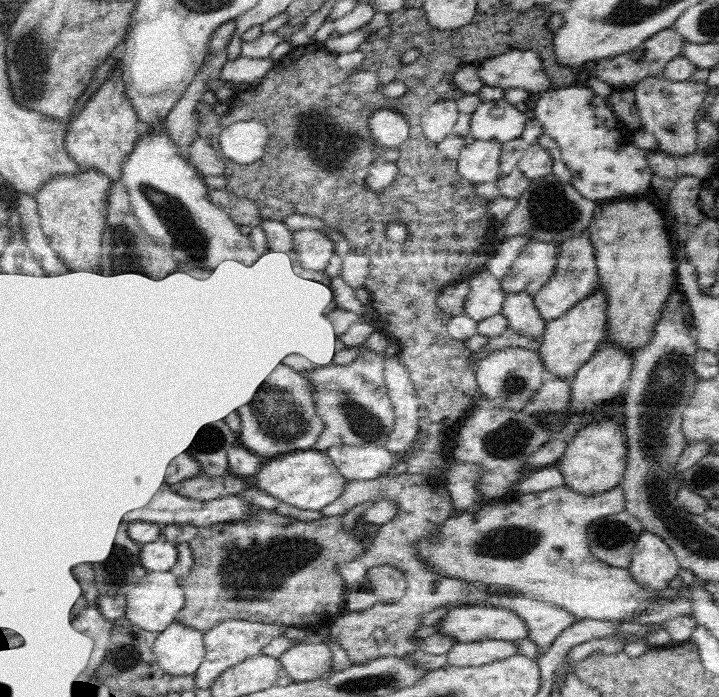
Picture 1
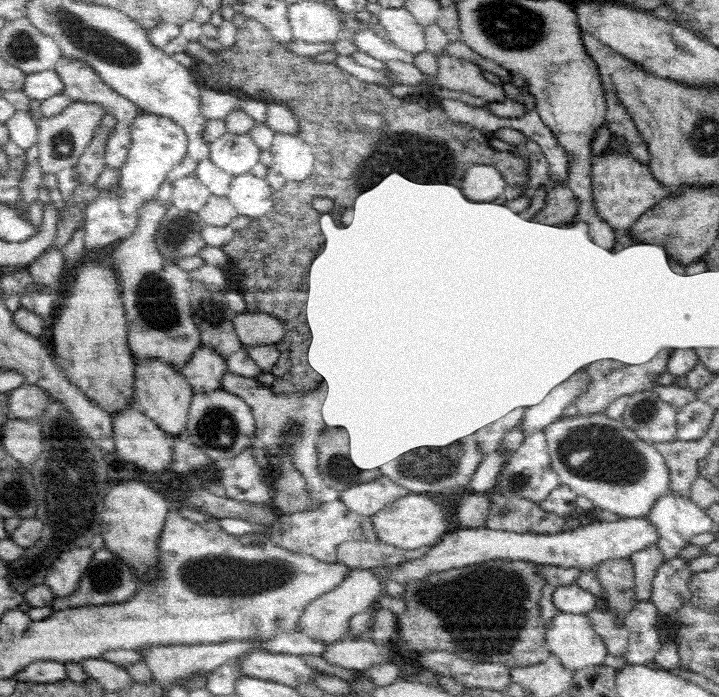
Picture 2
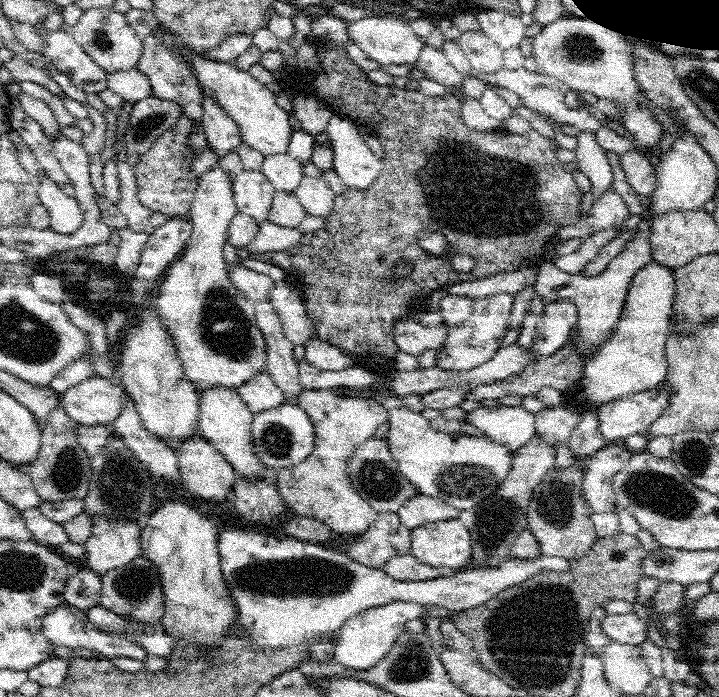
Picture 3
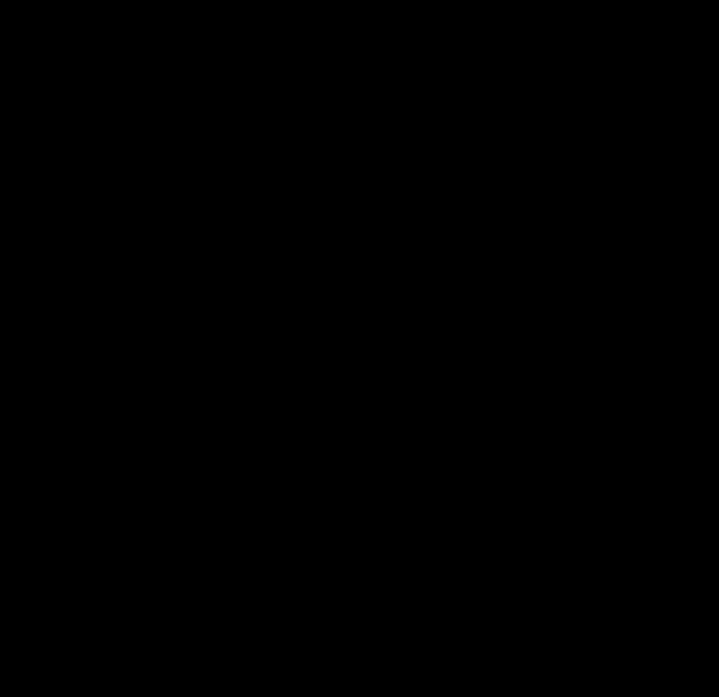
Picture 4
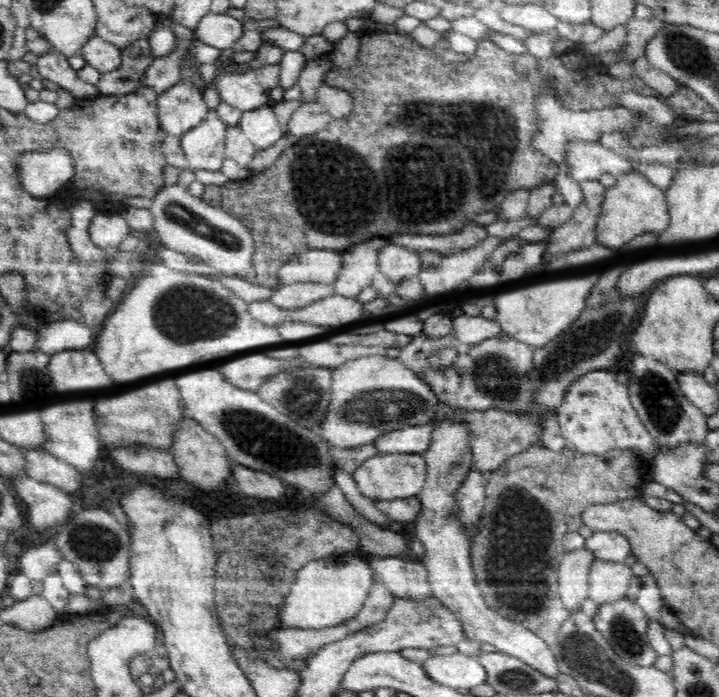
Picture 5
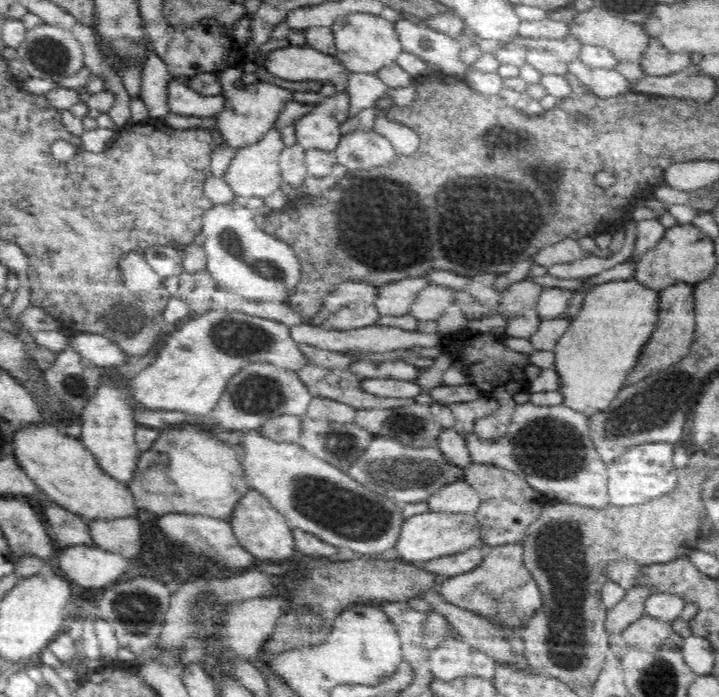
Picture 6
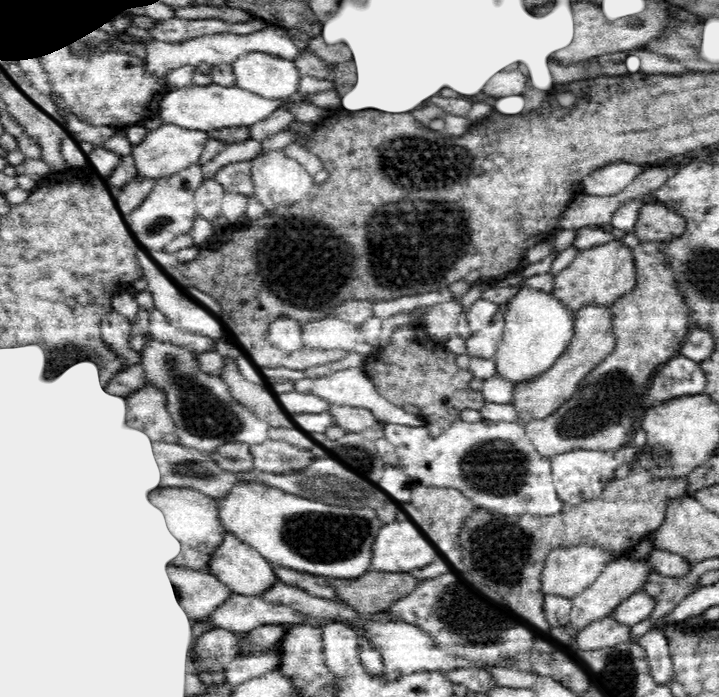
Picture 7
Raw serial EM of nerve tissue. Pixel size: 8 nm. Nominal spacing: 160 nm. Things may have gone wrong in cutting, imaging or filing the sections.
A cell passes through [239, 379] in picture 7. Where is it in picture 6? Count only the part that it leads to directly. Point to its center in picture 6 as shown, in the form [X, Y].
[338, 384]

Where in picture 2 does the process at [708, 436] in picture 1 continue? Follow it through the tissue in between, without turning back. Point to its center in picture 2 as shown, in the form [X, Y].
[22, 441]

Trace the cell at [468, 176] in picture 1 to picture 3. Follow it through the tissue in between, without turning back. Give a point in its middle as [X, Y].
[317, 197]

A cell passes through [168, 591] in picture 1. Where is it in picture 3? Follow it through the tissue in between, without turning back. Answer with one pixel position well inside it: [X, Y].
[627, 674]

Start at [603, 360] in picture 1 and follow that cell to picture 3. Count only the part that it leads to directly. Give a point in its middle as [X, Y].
[207, 473]

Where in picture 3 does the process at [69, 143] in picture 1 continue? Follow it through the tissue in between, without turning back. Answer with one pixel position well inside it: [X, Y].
[677, 237]

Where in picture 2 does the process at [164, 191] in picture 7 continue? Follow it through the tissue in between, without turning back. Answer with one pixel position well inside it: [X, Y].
[189, 195]

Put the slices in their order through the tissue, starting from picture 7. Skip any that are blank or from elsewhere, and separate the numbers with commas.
7, 6, 5, 3, 2, 1

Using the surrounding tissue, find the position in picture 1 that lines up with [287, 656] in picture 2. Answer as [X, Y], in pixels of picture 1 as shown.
[433, 617]

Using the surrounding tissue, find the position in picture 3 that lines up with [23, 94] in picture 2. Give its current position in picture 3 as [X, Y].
[95, 92]

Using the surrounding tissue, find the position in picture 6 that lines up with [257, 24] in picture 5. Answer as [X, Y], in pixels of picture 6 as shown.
[318, 59]

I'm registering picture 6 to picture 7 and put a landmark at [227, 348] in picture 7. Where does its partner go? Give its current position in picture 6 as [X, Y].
[281, 319]

